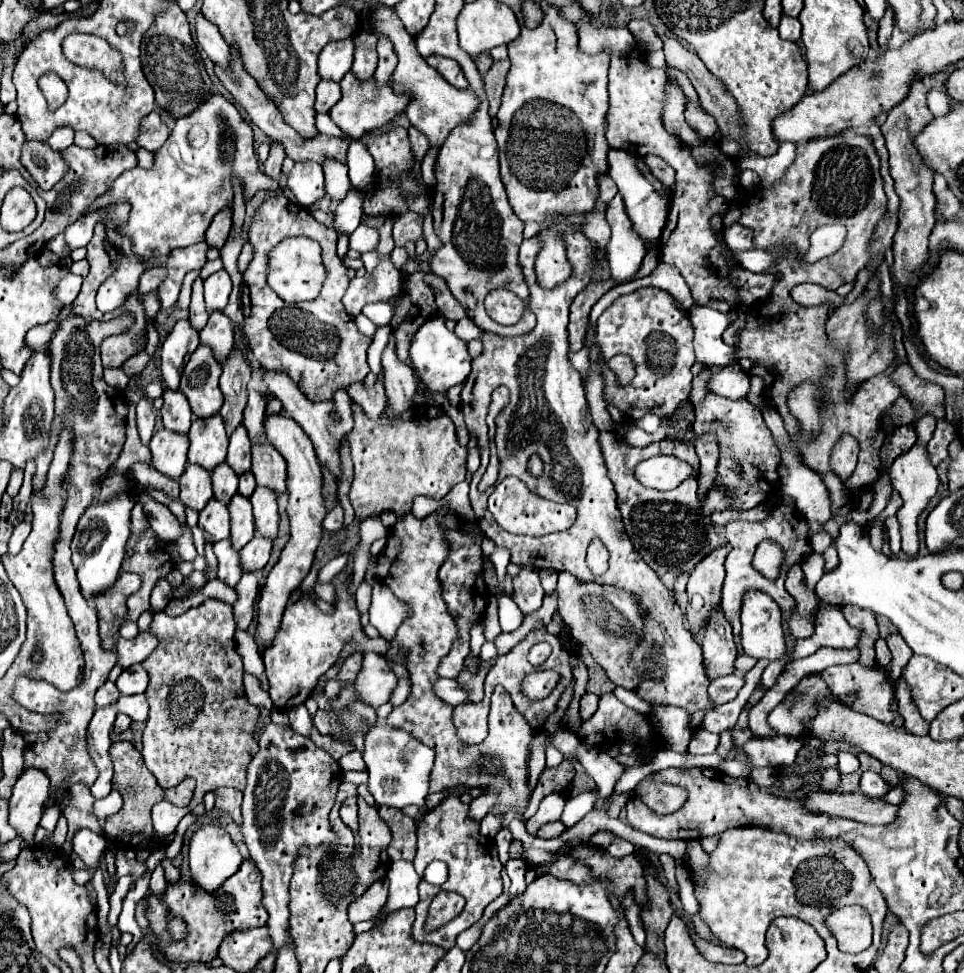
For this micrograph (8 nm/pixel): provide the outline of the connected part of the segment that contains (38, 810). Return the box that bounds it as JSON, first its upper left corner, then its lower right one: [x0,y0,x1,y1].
[8,769,50,849]

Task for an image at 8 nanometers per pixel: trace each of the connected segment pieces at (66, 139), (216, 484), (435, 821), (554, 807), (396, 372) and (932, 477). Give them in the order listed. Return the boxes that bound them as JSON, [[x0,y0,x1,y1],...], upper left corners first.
[[48,127,74,151],[212,463,238,505],[412,795,502,949],[526,793,566,835],[382,335,416,417],[890,445,938,557]]

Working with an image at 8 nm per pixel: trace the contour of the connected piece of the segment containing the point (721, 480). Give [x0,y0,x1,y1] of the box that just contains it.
[692,363,780,511]

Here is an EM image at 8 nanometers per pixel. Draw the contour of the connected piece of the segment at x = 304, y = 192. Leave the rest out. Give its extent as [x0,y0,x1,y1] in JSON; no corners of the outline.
[288,161,326,207]

